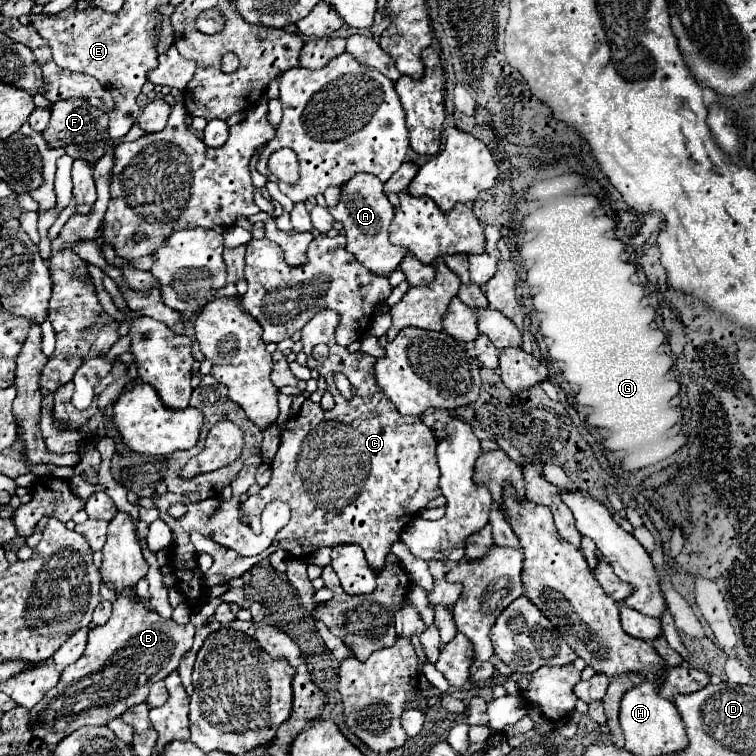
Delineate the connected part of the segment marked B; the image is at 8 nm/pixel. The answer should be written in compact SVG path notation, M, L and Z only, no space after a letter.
M130 590L120 592L110 620L90 630L84 654L64 668L56 688L30 710L32 734L46 744L58 744L74 728L86 724L104 726L130 706L144 702L150 686L178 668L182 654L192 648L192 640L192 624L178 626L164 620L156 610L148 608L148 602L136 590L132 594Z

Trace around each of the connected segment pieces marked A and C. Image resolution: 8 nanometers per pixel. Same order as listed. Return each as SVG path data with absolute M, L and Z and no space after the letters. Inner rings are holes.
M354 174L348 182L342 184L340 202L330 208L330 214L334 220L340 220L346 230L346 250L352 252L368 270L376 274L388 276L392 270L398 268L400 260L406 256L406 248L394 246L388 240L388 226L394 214L394 206L388 202L388 198L382 192L382 182L374 174Z
M336 342L330 344L330 356L321 363L315 361L310 352L308 365L326 378L328 392L334 396L334 408L324 410L320 404L306 400L298 416L292 416L286 422L282 430L280 448L270 464L272 466L270 482L256 496L250 496L246 502L240 504L240 512L246 514L252 532L258 535L262 531L262 511L266 502L282 500L290 506L292 518L276 534L274 540L276 546L290 550L294 544L314 546L314 548L334 546L334 544L358 544L362 546L368 564L374 570L380 570L384 566L386 554L390 552L388 546L398 540L404 526L412 520L410 516L416 516L430 500L440 496L436 458L432 454L432 450L436 448L436 436L420 420L420 416L404 416L396 410L396 406L392 406L392 402L388 402L388 398L384 398L382 390L376 386L372 378L374 362L376 358L362 352L350 354ZM338 372L352 382L352 388L356 392L354 398L346 400L338 392L334 384L334 376Z

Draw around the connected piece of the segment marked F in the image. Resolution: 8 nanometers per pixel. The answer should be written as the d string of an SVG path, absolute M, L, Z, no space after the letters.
M66 98L58 100L52 106L52 118L48 128L42 132L44 140L54 146L62 146L68 156L82 158L88 162L96 162L100 154L104 154L104 134L108 126L108 114L96 106L90 106L86 98Z

